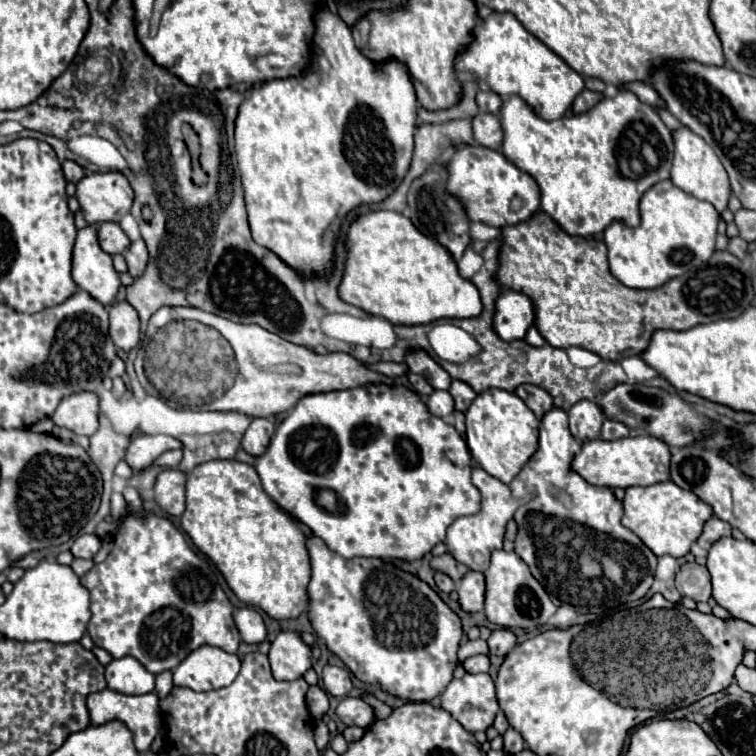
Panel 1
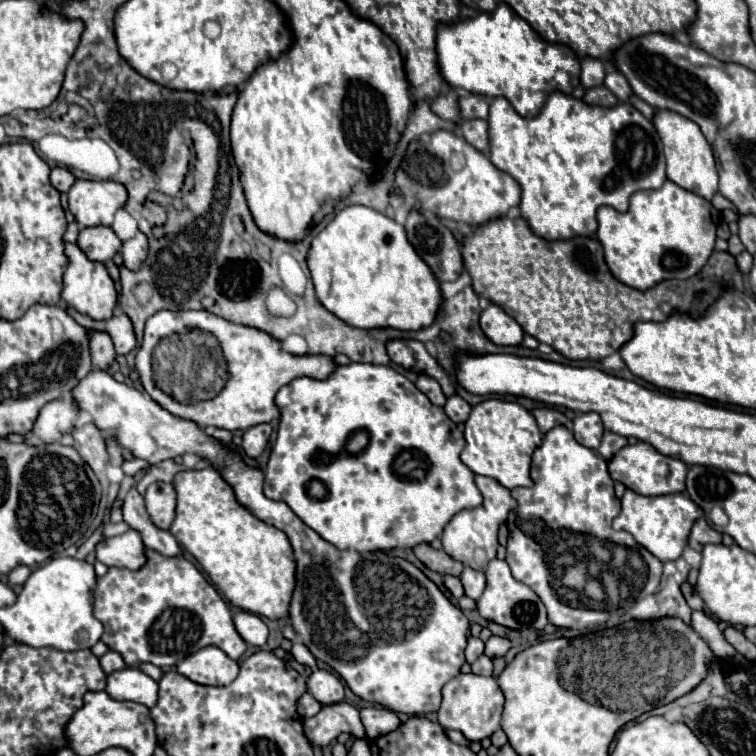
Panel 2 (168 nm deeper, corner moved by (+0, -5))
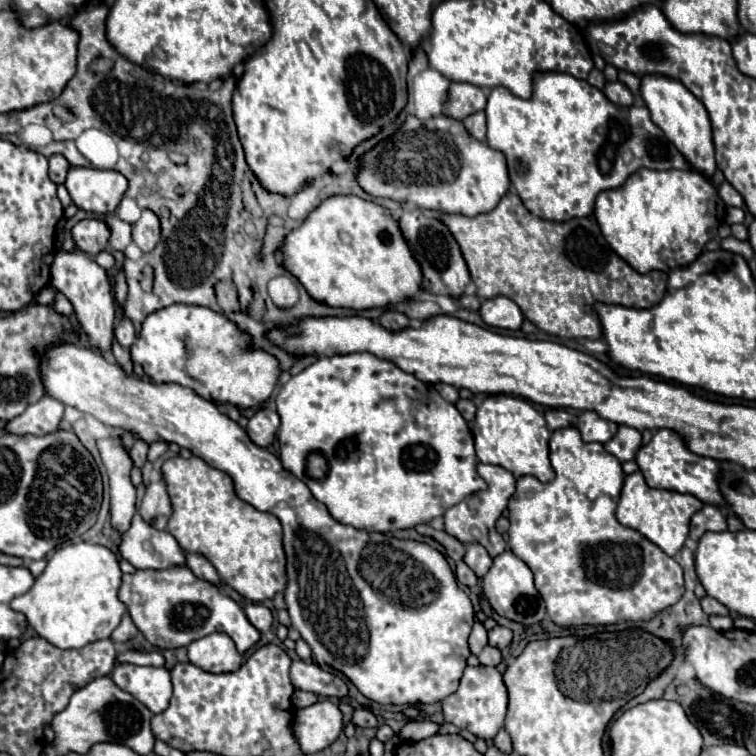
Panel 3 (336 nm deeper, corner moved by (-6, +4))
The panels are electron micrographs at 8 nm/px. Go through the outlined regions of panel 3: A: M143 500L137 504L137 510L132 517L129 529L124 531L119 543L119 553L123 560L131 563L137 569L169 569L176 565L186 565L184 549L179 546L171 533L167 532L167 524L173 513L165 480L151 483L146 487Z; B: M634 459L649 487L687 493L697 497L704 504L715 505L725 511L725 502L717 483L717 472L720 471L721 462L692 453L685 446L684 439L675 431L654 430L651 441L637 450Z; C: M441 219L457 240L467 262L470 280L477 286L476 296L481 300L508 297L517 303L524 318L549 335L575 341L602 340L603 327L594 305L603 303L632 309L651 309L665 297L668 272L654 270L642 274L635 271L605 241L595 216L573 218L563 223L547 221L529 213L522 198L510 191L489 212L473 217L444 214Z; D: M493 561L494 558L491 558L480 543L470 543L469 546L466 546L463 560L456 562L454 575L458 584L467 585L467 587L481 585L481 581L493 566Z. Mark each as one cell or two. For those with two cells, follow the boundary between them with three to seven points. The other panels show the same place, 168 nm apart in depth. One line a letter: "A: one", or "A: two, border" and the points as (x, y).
A: two, border (137, 509), (145, 521), (158, 529), (165, 530)
B: one
C: one
D: two, border (463, 560), (472, 571), (480, 581)

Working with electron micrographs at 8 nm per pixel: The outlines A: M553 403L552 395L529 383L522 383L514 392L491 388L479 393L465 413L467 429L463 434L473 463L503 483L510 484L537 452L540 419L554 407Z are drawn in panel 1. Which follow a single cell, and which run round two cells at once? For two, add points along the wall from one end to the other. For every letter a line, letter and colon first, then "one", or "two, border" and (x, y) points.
A: two, border (513, 392), (526, 406), (539, 420)

